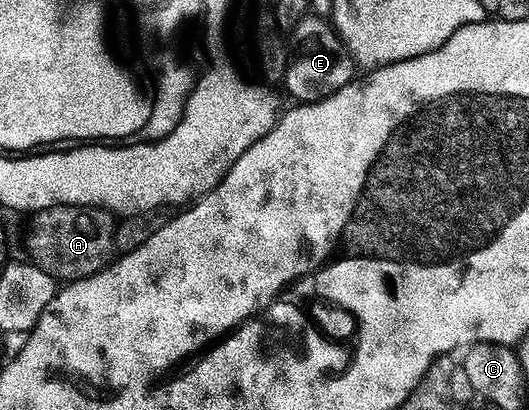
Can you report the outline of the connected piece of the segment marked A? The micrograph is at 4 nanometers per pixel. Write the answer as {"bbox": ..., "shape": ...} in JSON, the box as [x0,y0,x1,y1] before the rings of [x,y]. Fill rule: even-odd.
{"bbox":[24,205,118,283],"shape":[[[55,205],[49,209],[35,210],[31,214],[30,220],[32,222],[28,225],[28,234],[24,237],[24,245],[28,248],[29,253],[27,256],[30,258],[31,264],[49,273],[51,277],[56,278],[57,282],[67,283],[83,277],[93,277],[113,260],[112,249],[117,248],[116,226],[118,221],[107,209],[82,205]]]}

